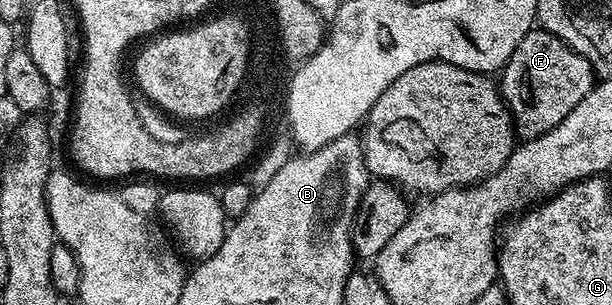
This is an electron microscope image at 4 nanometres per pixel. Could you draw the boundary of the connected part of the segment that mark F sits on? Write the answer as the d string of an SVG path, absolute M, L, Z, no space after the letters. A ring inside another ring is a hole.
M541 26L520 38L520 46L512 50L512 58L500 69L501 76L502 98L522 140L535 140L540 134L560 126L560 122L584 102L596 83L596 73L590 63Z

